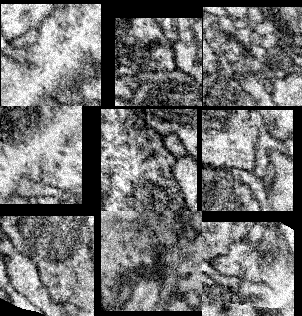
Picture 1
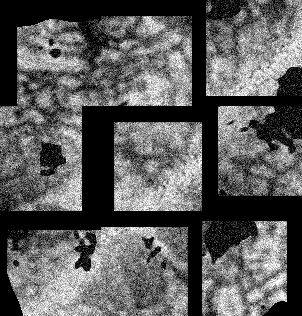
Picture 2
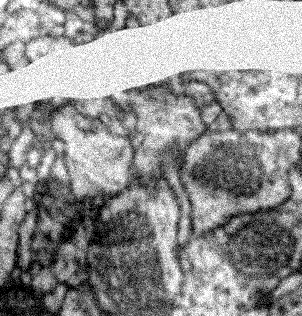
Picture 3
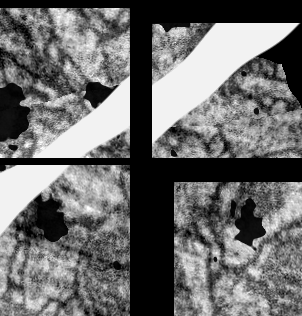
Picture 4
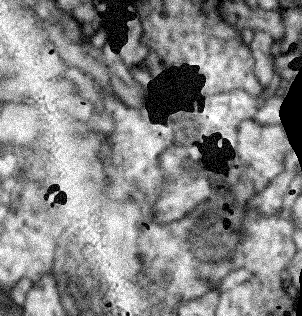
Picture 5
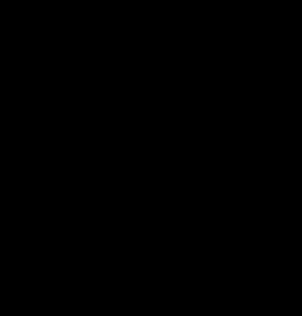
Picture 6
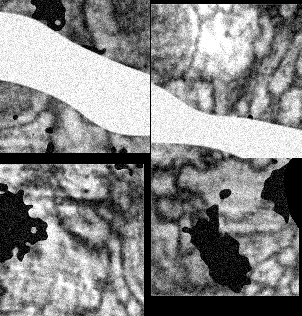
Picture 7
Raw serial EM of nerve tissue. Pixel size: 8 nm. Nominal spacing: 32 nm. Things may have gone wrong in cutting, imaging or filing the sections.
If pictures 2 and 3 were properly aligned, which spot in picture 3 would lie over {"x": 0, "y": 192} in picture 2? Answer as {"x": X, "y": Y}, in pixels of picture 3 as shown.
{"x": 149, "y": 300}

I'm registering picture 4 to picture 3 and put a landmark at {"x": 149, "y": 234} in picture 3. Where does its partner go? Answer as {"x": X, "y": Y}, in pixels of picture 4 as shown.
{"x": 178, "y": 268}

